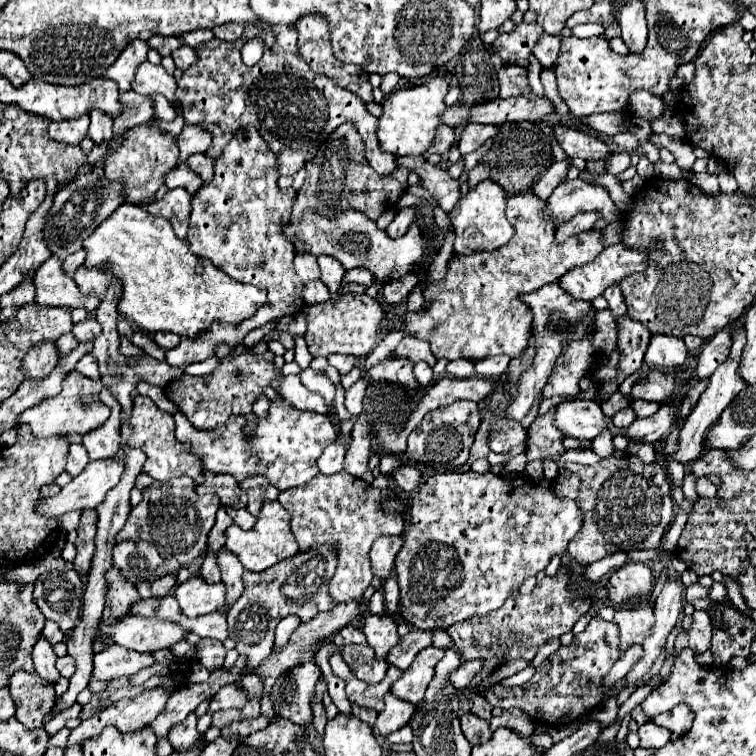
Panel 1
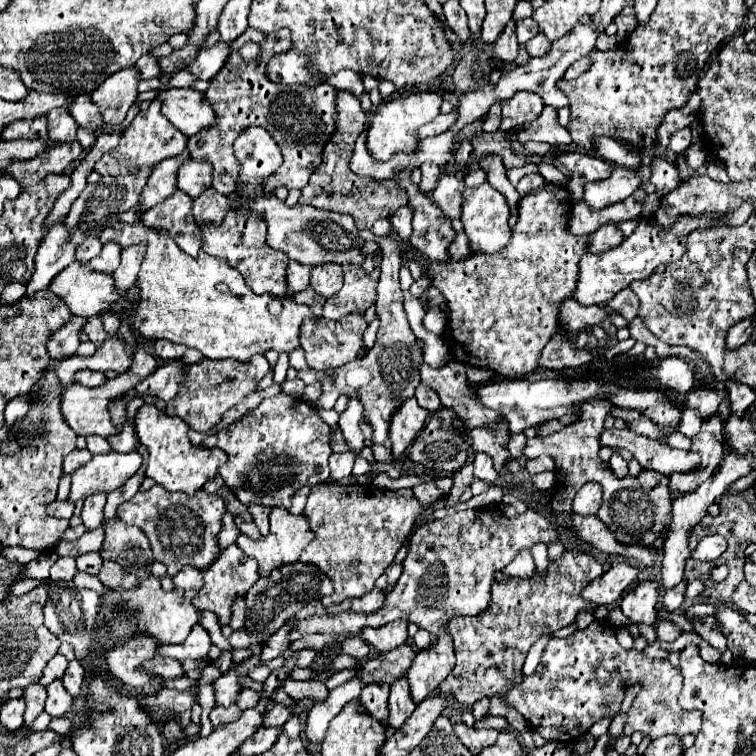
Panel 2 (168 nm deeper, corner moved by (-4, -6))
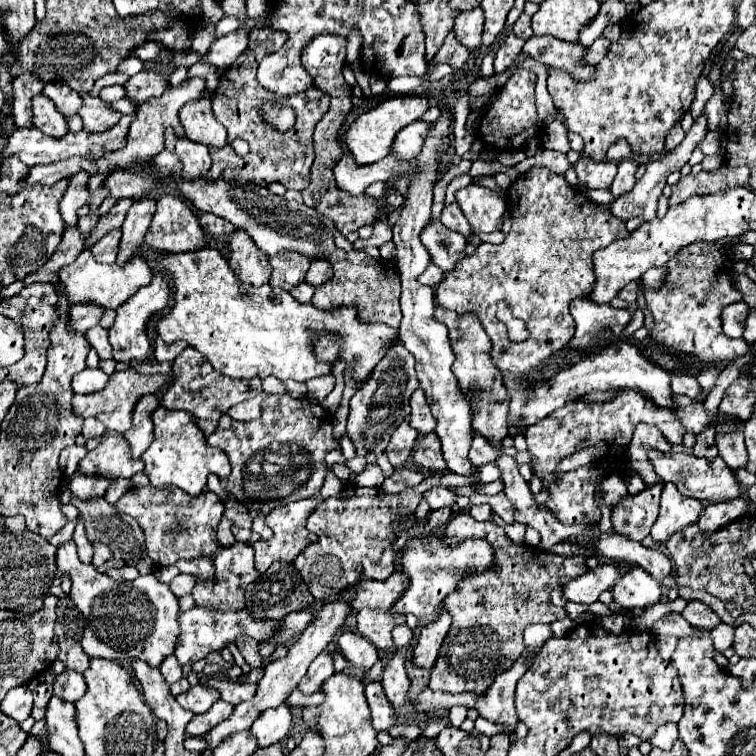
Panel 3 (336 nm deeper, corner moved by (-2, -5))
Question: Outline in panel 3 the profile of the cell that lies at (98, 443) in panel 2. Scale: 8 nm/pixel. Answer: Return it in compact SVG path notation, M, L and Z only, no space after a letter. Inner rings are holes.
M86 418L84 420L84 428L82 428L82 436L86 440L92 440L96 436L102 436L106 432L106 428L102 426L102 422L98 422L96 418Z

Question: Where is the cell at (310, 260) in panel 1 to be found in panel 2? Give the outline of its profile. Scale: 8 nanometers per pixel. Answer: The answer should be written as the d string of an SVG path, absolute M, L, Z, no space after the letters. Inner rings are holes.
M288 263L286 269L286 283L288 283L288 291L296 293L302 291L310 285L310 267L300 267L300 263Z

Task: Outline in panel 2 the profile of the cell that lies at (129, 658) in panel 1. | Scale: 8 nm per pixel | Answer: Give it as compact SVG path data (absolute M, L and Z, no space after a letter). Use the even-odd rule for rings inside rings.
M156 657L148 663L144 663L146 671L148 673L156 673L156 675L162 675L164 679L176 679L176 677L184 677L184 669L182 669L182 663L176 661L176 659L168 659L168 657Z

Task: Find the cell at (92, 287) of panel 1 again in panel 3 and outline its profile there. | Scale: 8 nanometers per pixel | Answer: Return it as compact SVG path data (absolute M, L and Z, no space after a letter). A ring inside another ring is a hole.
M112 230L110 234L106 234L104 238L100 238L90 252L94 254L94 258L102 264L114 264L116 262L116 254L118 254L118 242L120 242L122 232L120 230Z

